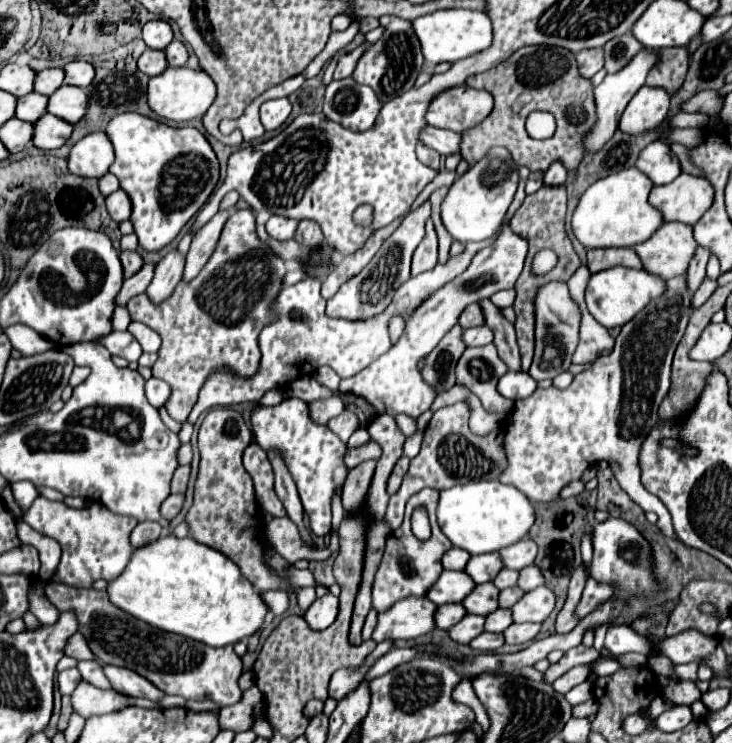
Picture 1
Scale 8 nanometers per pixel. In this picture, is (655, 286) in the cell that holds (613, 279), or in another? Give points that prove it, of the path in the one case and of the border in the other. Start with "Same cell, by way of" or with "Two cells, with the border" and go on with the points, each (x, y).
Same cell, by way of (629, 280)

